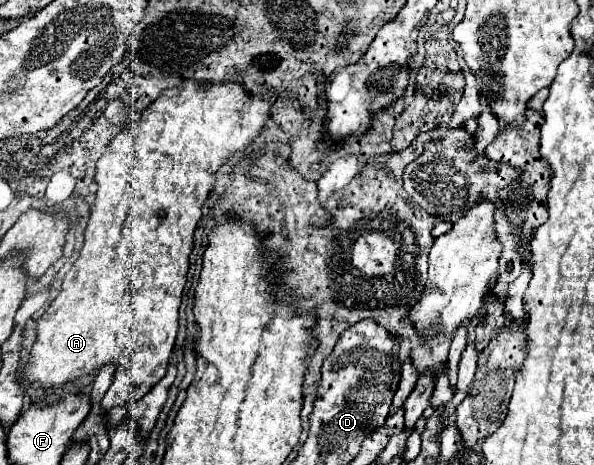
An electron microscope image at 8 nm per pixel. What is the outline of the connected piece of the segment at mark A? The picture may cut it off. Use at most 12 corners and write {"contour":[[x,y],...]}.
{"contour":[[165,90],[105,148],[23,384],[167,372],[193,232],[269,104]]}

